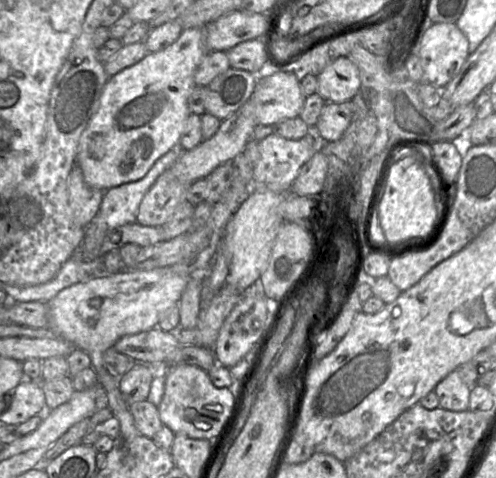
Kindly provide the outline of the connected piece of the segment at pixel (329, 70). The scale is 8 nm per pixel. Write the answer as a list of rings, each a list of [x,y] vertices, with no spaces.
[[[341,56],[317,75],[316,93],[326,102],[346,102],[355,97],[360,84],[360,71],[357,65],[349,56]]]

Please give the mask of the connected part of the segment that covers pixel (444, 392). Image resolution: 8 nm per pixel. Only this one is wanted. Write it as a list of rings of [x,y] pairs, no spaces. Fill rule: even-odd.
[[[456,370],[449,373],[434,389],[439,398],[439,407],[450,411],[468,410],[470,391],[471,388]]]

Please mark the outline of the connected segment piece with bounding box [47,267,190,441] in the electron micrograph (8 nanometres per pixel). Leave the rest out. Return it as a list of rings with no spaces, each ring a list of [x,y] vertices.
[[[162,267],[152,270],[122,270],[100,278],[89,278],[60,291],[48,304],[48,326],[52,332],[73,343],[77,349],[87,352],[91,358],[91,366],[94,368],[98,383],[107,394],[108,408],[120,423],[121,441],[129,441],[138,435],[142,435],[135,426],[132,413],[120,392],[120,376],[111,375],[104,366],[103,353],[125,335],[137,334],[158,326],[162,315],[176,305],[189,281],[190,276],[181,275],[171,267]]]

